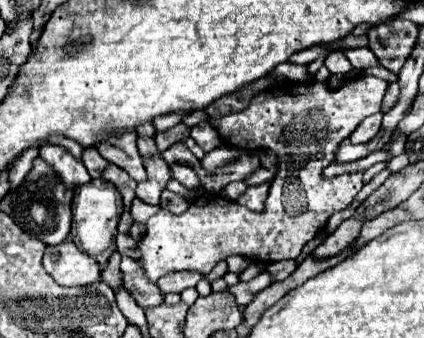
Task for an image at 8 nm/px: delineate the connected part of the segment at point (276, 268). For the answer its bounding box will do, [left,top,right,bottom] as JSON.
[267,259,297,281]

